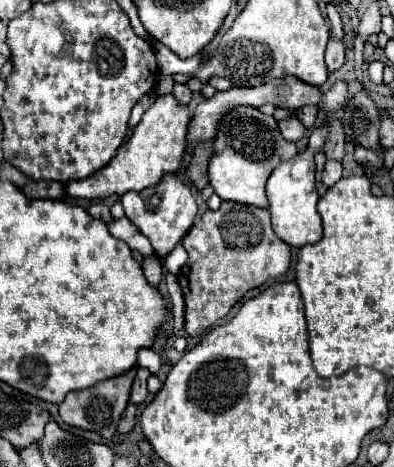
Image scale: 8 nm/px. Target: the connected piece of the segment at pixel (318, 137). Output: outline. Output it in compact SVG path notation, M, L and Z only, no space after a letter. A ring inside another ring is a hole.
M328 123L315 128L306 149L300 151L294 159L280 163L272 171L272 175L268 177L268 183L266 183L266 195L268 195L268 203L270 203L268 211L272 215L272 227L274 227L276 235L292 247L316 243L322 237L322 221L316 211L318 193L316 193L316 179L314 179L314 175L316 175L314 157L318 151L322 151L328 135L330 135Z

